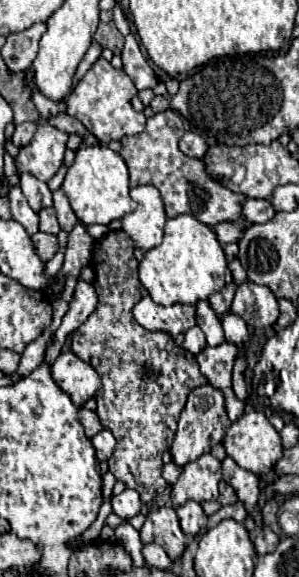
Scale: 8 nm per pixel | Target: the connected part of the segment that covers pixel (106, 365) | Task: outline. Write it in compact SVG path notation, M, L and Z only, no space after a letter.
M109 231L103 239L95 241L93 247L93 259L91 267L95 271L95 289L99 295L97 309L89 315L85 323L71 335L71 351L85 359L101 377L103 387L95 395L97 401L97 415L107 431L113 433L117 439L117 447L113 453L113 459L109 459L109 471L127 487L135 489L141 495L143 503L149 503L155 499L163 489L167 487L167 481L161 477L161 455L169 449L169 443L173 441L179 413L183 411L189 393L195 387L201 387L207 383L207 379L199 373L199 365L195 361L195 355L187 349L175 345L173 337L163 331L145 331L135 319L133 319L133 305L143 297L143 287L137 279L137 259L133 255L135 243L125 231Z

